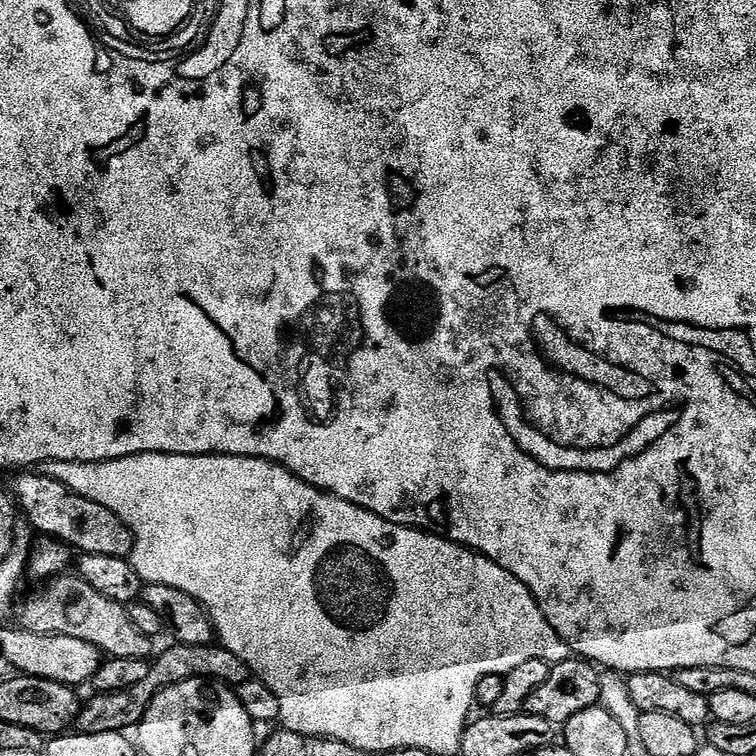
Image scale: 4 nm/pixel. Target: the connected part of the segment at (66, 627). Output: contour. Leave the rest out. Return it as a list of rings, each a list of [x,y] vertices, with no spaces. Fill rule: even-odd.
[[[61,574],[55,577],[41,587],[44,589],[37,596],[30,597],[21,608],[19,605],[19,627],[34,634],[82,638],[82,642],[90,642],[90,646],[108,658],[148,660],[153,655],[152,640],[132,621],[129,609],[103,592],[94,590],[94,586],[90,586],[79,575],[72,575]]]

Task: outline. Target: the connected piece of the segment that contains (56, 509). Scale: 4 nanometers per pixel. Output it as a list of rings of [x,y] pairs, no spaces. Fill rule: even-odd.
[[[20,474],[16,480],[14,500],[22,513],[23,519],[31,524],[41,537],[59,540],[69,549],[80,554],[103,556],[110,560],[123,560],[131,557],[134,538],[132,532],[114,514],[114,510],[106,510],[106,506],[98,506],[98,502],[90,502],[90,498],[82,498],[74,494],[62,482],[37,474]]]

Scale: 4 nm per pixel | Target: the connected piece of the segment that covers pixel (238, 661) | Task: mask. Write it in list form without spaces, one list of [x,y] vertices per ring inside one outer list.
[[[173,643],[173,648],[168,648],[160,657],[157,655],[151,661],[152,669],[150,674],[146,674],[146,679],[138,682],[138,686],[130,686],[126,690],[118,690],[117,692],[101,692],[92,694],[89,700],[85,699],[80,705],[80,712],[76,716],[75,727],[86,734],[110,734],[111,732],[127,733],[128,728],[135,729],[144,721],[146,710],[150,706],[150,702],[162,690],[166,690],[175,684],[181,684],[187,680],[215,680],[221,684],[229,686],[239,686],[246,683],[250,679],[250,669],[242,662],[242,658],[238,658],[238,654],[230,654],[230,650],[221,648],[215,643],[211,644],[182,644]]]

